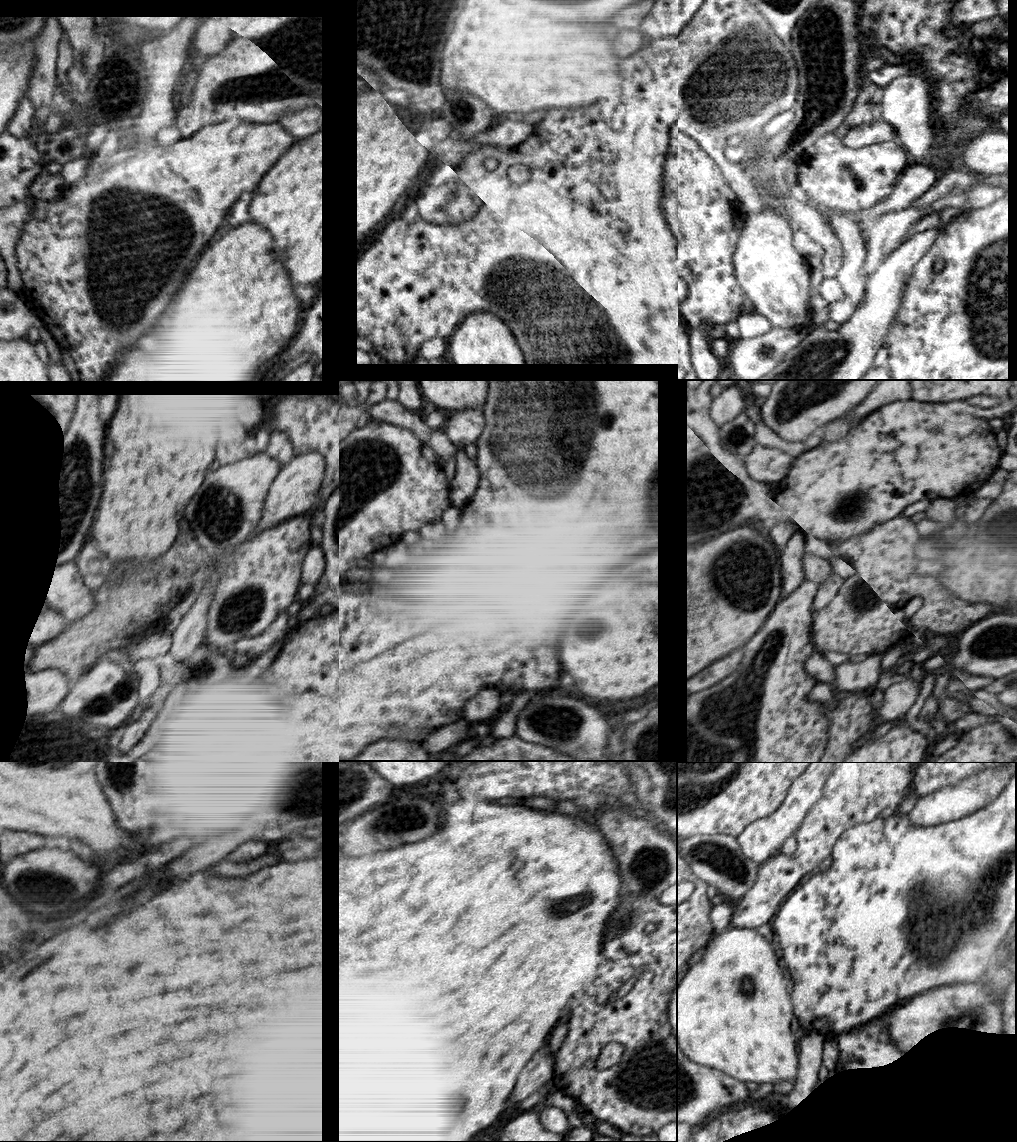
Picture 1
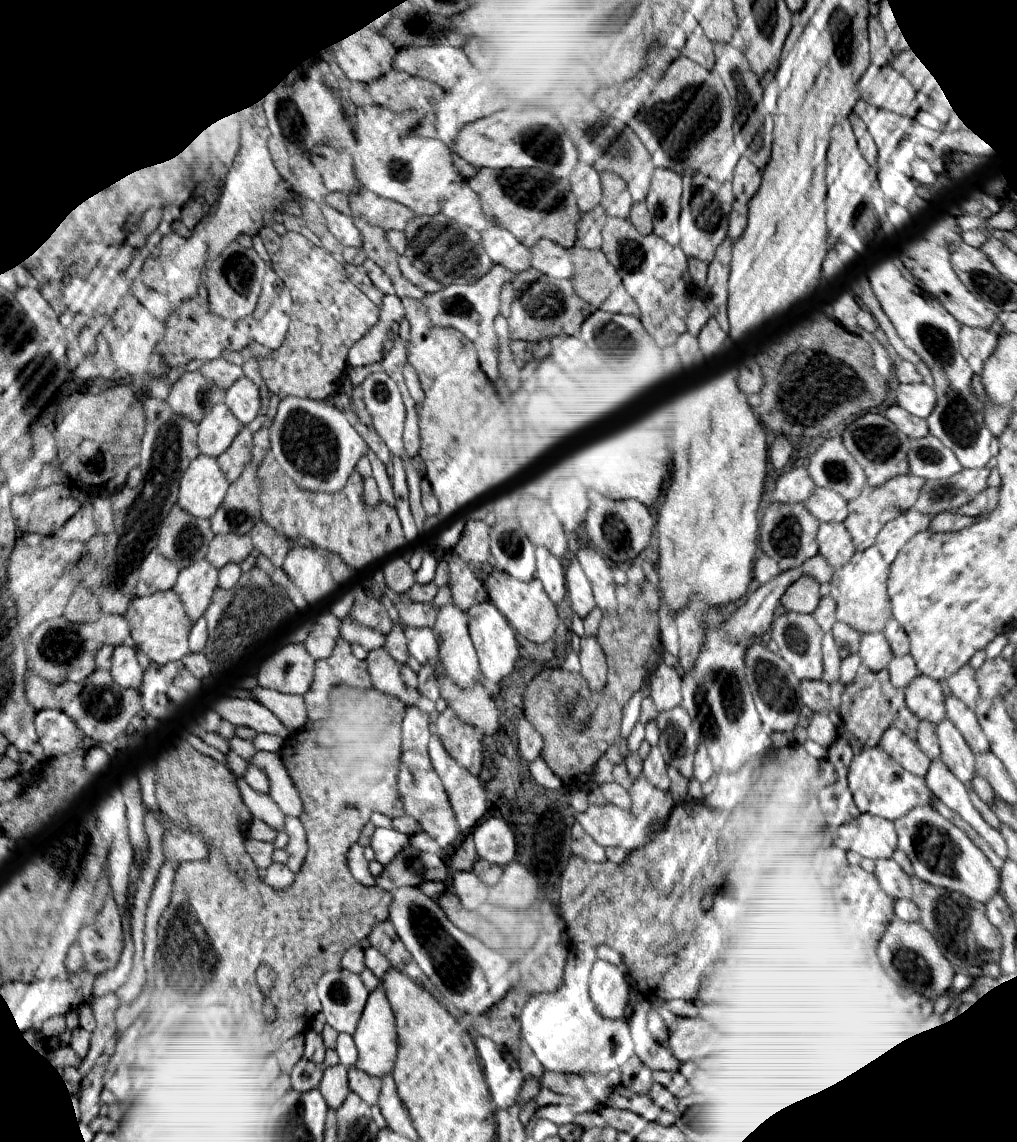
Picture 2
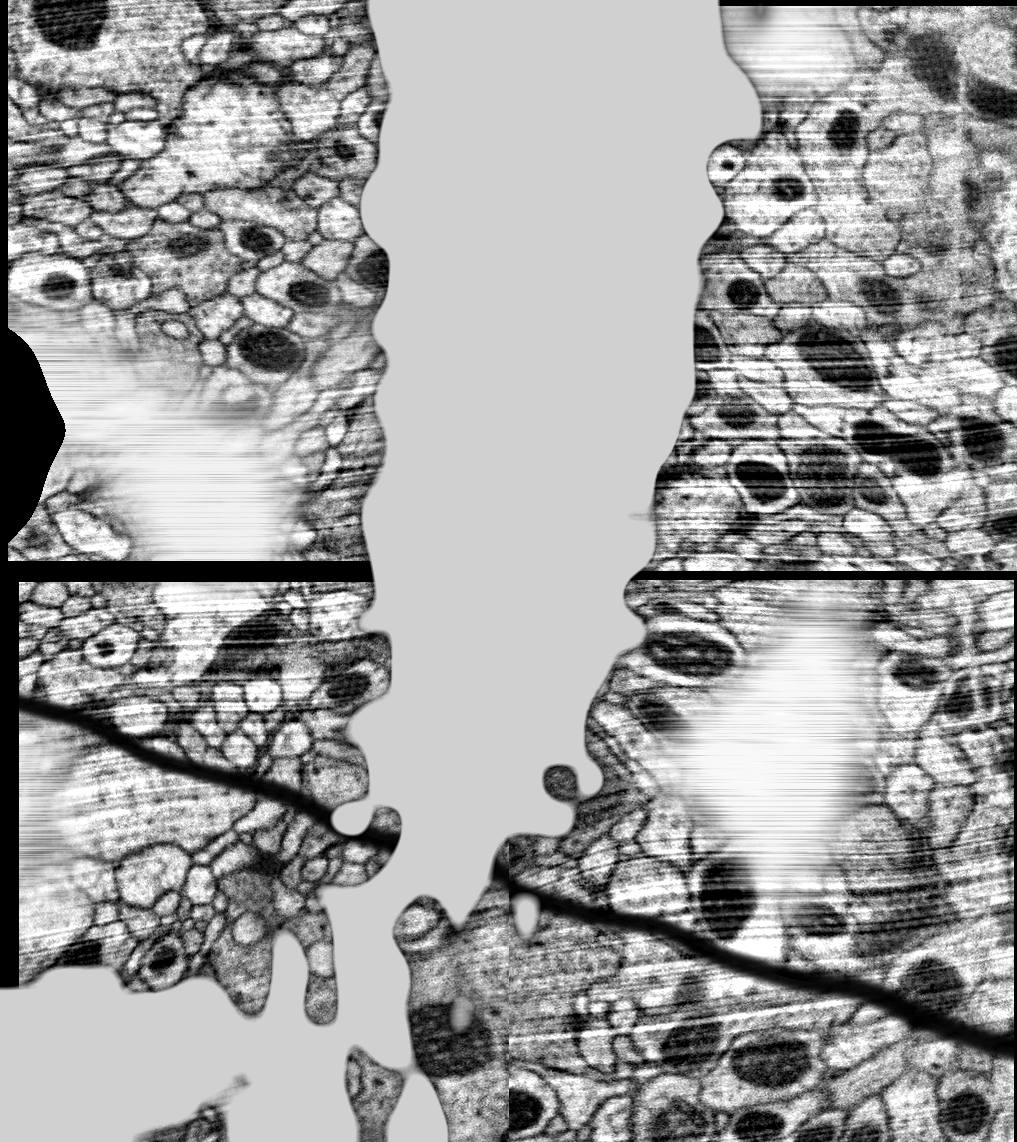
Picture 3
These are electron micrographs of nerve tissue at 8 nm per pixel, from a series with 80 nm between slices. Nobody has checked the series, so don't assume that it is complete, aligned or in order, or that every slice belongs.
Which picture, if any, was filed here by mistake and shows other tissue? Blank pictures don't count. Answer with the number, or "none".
1

